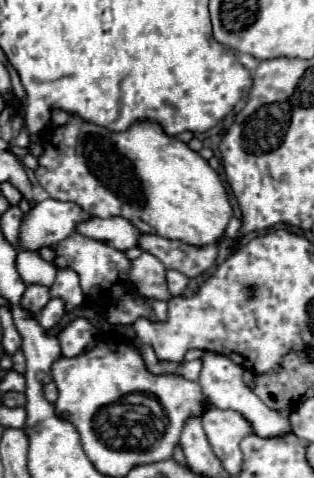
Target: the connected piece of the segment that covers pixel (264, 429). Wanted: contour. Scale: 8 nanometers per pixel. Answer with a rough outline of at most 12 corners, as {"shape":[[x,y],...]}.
{"shape":[[204,352],[198,384],[216,408],[252,422],[258,436],[292,432],[242,380],[244,368]]}

